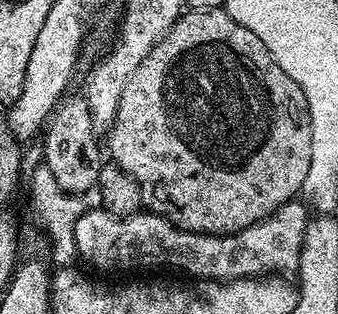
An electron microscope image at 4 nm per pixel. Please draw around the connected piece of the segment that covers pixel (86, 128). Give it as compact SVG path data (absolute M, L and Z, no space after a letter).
M64 96L55 107L42 134L43 164L47 165L57 183L63 188L64 194L87 193L99 183L99 172L104 167L105 157L99 154L100 138L91 122L91 112L86 96Z

